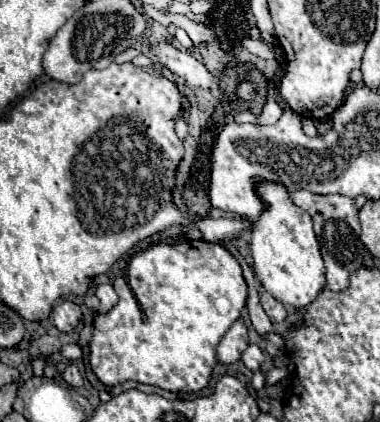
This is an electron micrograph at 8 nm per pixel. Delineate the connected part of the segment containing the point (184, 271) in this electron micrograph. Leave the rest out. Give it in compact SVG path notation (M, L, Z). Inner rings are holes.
M201 239L175 245L157 243L129 261L127 281L117 277L113 289L119 295L117 305L93 317L89 363L97 379L109 387L133 379L173 393L197 393L205 389L217 363L215 347L241 317L247 301L247 285L237 259L223 245ZM145 325L161 329L165 343L149 349L147 341L151 337L145 335Z

